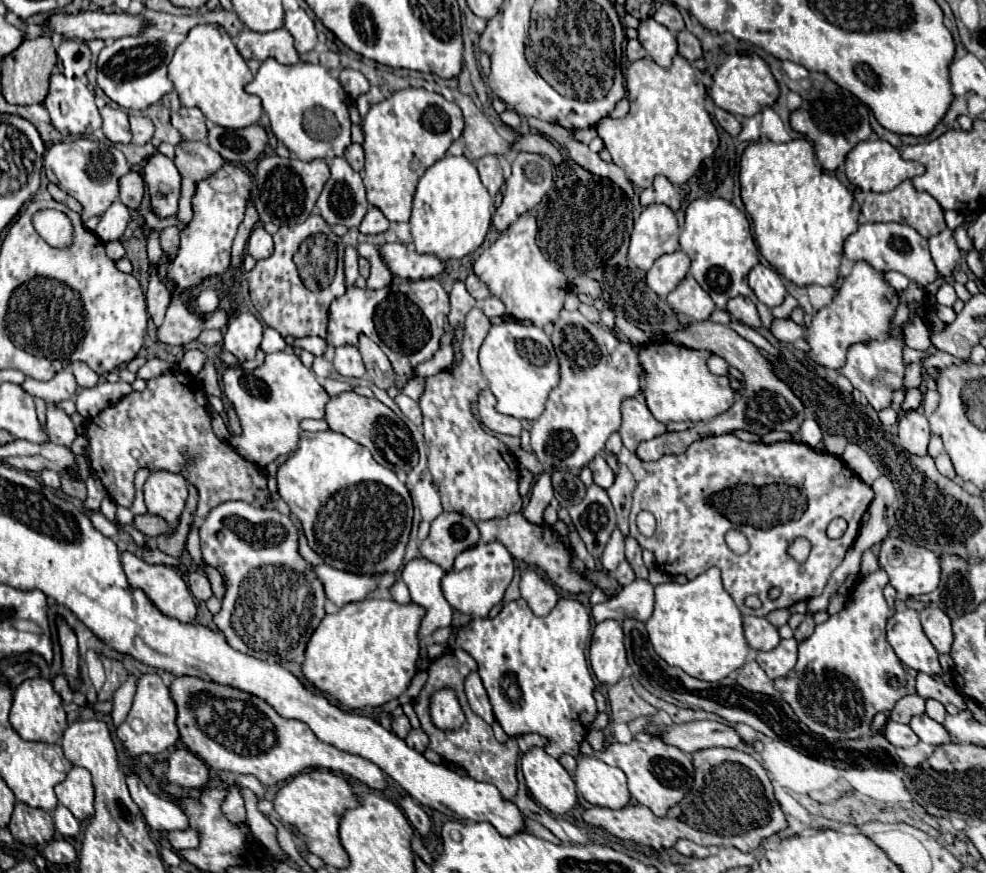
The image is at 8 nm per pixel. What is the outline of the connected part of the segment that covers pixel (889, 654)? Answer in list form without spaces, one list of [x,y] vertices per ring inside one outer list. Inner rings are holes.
[[[877,569],[875,573],[861,577],[853,593],[849,595],[849,603],[845,605],[845,609],[829,617],[825,623],[817,625],[813,635],[799,643],[797,665],[793,673],[775,679],[775,689],[781,691],[783,699],[791,705],[799,721],[805,723],[817,735],[823,735],[827,739],[857,739],[869,735],[875,713],[891,711],[897,699],[915,693],[915,679],[907,673],[907,669],[897,659],[897,655],[893,653],[891,645],[885,639],[885,621],[889,619],[889,615],[893,615],[893,609],[887,607],[883,597],[883,587],[887,583],[889,579],[883,569]],[[893,677],[897,677],[899,687],[889,685]],[[817,711],[821,711],[823,715],[817,717]]]

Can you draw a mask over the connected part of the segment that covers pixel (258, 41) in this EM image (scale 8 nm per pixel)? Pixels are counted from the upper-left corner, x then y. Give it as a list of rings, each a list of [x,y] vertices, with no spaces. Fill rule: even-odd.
[[[283,27],[269,33],[255,33],[251,29],[243,29],[237,37],[237,49],[243,59],[265,61],[273,57],[283,65],[297,65],[301,61],[299,53],[293,47],[291,33]]]

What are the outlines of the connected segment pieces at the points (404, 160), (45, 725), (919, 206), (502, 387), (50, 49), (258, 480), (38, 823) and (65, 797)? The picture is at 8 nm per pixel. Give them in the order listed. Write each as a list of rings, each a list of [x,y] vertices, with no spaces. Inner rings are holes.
[[[403,89],[395,91],[385,101],[373,105],[365,119],[361,121],[365,141],[365,189],[367,189],[367,201],[381,209],[389,221],[409,221],[411,217],[411,201],[415,195],[417,181],[421,175],[439,161],[449,145],[461,135],[463,121],[453,121],[451,111],[461,113],[461,109],[455,103],[447,103],[443,97],[429,93],[425,89]],[[429,105],[445,107],[445,113],[449,115],[449,127],[443,133],[433,133],[423,125],[423,113]]]
[[[25,679],[13,695],[13,707],[11,707],[11,725],[23,737],[25,741],[41,741],[41,743],[59,743],[65,729],[69,727],[67,715],[63,711],[63,701],[59,693],[53,689],[53,685],[47,679]]]
[[[903,181],[893,191],[887,191],[887,193],[867,193],[867,197],[861,205],[861,213],[865,215],[867,221],[895,221],[895,223],[909,225],[917,233],[921,233],[925,239],[935,237],[937,233],[947,229],[941,205],[929,193],[919,193],[911,185],[911,181]]]
[[[515,321],[493,325],[481,345],[479,363],[491,393],[497,397],[495,409],[515,419],[537,419],[545,409],[549,391],[559,383],[559,363],[553,345],[545,331],[535,325],[519,325]]]
[[[43,35],[37,39],[27,39],[23,41],[13,53],[9,53],[3,63],[1,63],[1,91],[7,103],[15,105],[31,105],[31,103],[43,103],[49,91],[49,75],[51,69],[55,67],[57,55],[55,47],[51,43],[51,37]]]
[[[167,373],[147,381],[145,391],[131,391],[93,417],[87,423],[85,437],[85,457],[91,473],[103,481],[111,499],[121,507],[129,509],[133,505],[133,477],[141,467],[153,471],[167,469],[191,479],[199,489],[199,505],[195,513],[197,521],[207,517],[207,513],[219,503],[231,499],[241,499],[255,507],[265,507],[269,499],[267,483],[259,467],[239,457],[229,445],[221,443],[213,435],[207,395],[203,393],[203,387],[193,383],[187,375]]]
[[[23,801],[15,803],[9,829],[23,845],[47,845],[55,835],[51,813],[45,809],[29,807]]]
[[[71,767],[65,781],[55,787],[55,795],[77,819],[83,821],[93,815],[93,785],[87,769]]]

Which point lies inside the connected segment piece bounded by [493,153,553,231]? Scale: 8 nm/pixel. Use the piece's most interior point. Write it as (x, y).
(531, 178)

